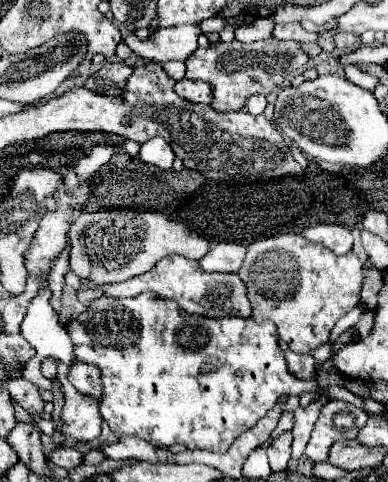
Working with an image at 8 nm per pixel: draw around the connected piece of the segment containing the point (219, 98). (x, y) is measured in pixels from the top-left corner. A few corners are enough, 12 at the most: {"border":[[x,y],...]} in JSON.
{"border":[[296,40],[198,48],[186,78],[216,112],[246,110],[308,64]]}

